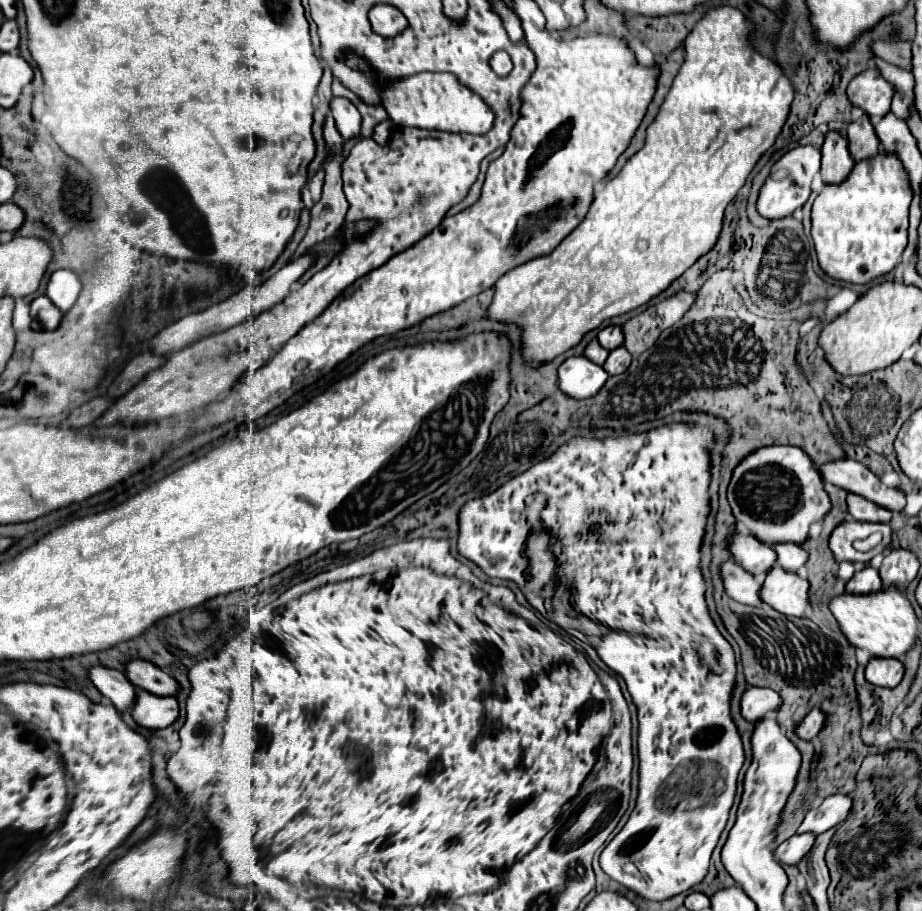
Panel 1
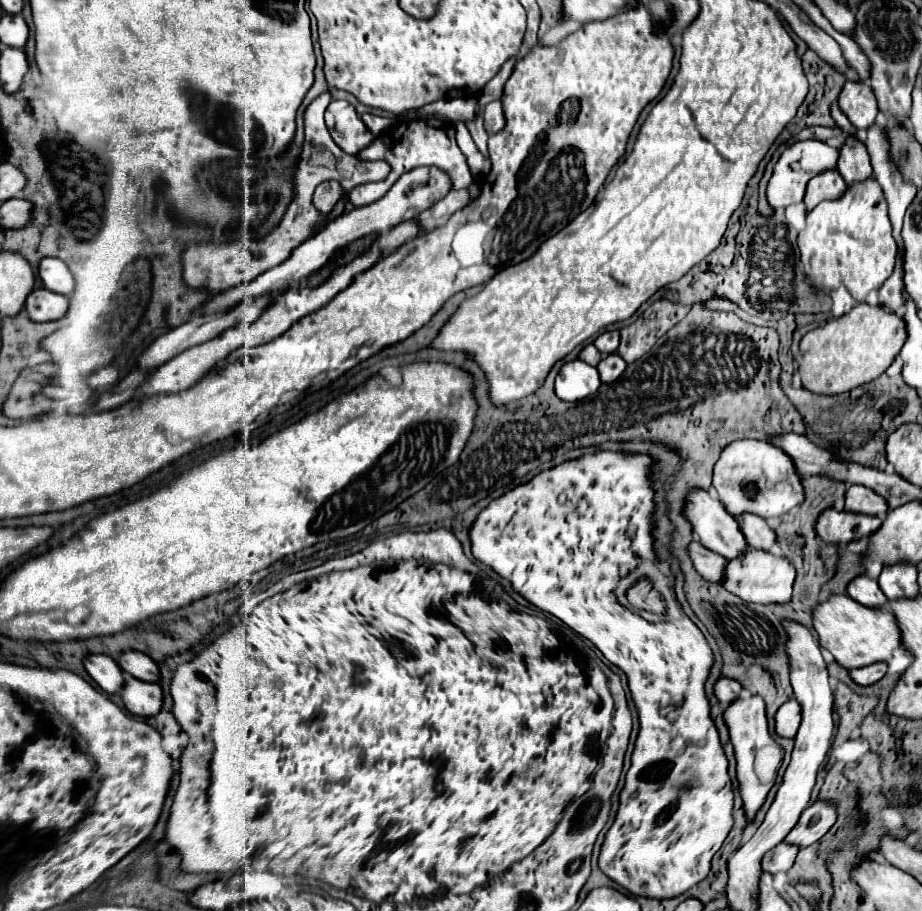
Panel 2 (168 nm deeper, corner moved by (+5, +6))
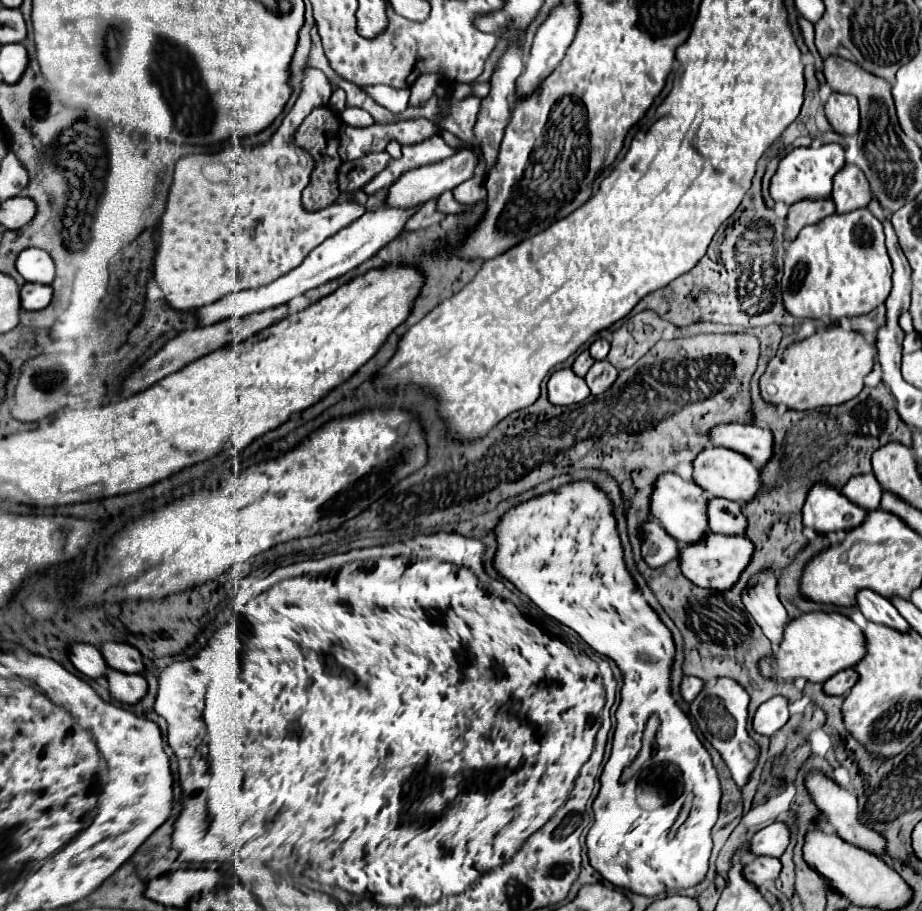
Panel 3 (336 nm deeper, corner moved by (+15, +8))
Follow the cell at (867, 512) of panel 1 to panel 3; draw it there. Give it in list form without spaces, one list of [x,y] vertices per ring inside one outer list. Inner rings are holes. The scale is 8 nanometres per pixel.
[[[873,473],[869,475],[857,475],[851,477],[847,481],[847,485],[843,487],[843,495],[847,499],[851,499],[851,503],[857,503],[859,507],[865,507],[867,511],[877,509],[879,501],[881,501],[881,485],[877,483],[877,479],[873,477]]]

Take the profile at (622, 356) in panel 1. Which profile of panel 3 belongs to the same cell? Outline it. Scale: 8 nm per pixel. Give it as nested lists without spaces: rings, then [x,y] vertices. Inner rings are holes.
[[[607,359],[595,361],[593,367],[589,369],[589,373],[585,375],[585,381],[587,381],[593,395],[607,391],[615,379],[617,379],[617,369]]]

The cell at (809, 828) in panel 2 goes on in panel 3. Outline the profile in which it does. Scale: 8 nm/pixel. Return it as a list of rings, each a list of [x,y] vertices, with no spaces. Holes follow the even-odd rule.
[[[771,823],[757,831],[751,839],[751,853],[781,857],[791,841],[791,829],[787,823]]]

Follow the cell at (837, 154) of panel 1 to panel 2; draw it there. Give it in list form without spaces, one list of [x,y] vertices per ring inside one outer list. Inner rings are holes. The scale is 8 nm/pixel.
[[[837,171],[819,173],[807,185],[807,193],[805,193],[805,199],[803,199],[807,213],[811,209],[815,209],[815,205],[819,205],[819,201],[839,199],[845,193],[845,189],[847,189],[847,185]]]

